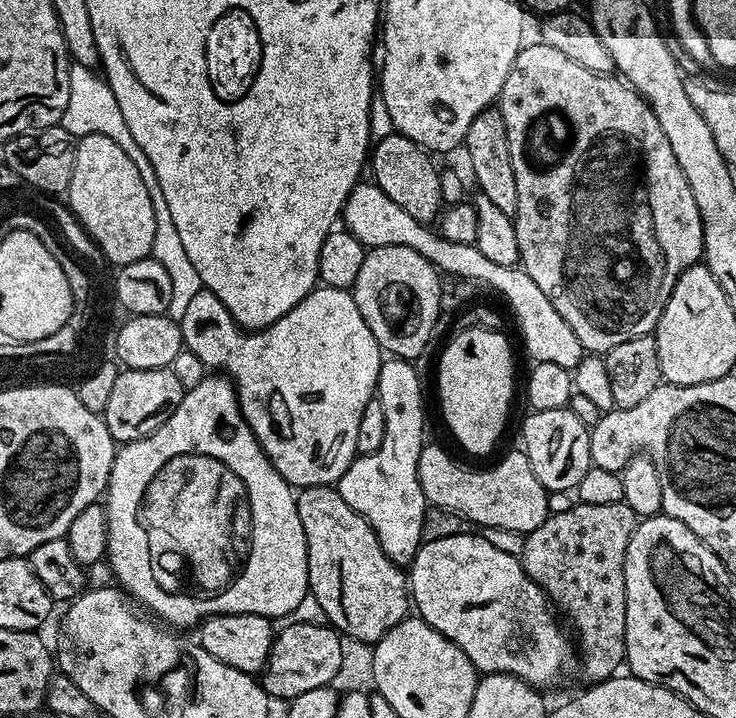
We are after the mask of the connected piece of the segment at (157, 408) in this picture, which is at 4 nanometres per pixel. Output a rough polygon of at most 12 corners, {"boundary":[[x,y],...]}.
{"boundary":[[124,368],[102,413],[117,445],[146,438],[178,410],[171,368]]}

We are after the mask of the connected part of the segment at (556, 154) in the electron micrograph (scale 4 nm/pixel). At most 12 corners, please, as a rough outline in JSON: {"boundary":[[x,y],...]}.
{"boundary":[[528,42],[498,101],[520,264],[603,354],[703,257],[623,79]]}

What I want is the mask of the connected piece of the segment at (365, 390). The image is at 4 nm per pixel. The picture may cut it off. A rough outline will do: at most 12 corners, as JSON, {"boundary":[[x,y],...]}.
{"boundary":[[317,286],[245,331],[206,287],[178,323],[293,489],[352,465],[382,363]]}

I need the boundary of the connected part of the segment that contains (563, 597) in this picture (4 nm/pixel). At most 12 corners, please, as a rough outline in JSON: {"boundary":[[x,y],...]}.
{"boundary":[[623,500],[576,502],[524,538],[520,565],[576,631],[588,682],[621,671]]}

